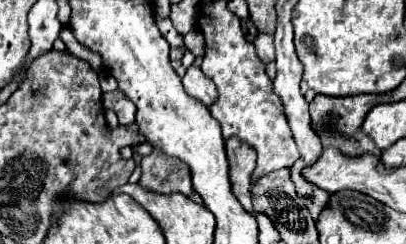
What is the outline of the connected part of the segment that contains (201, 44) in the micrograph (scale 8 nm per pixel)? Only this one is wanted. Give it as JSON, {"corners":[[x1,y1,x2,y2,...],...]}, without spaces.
{"corners":[[193,29,183,37,186,49,190,50,195,57,203,57,205,52,205,41,198,29]]}

